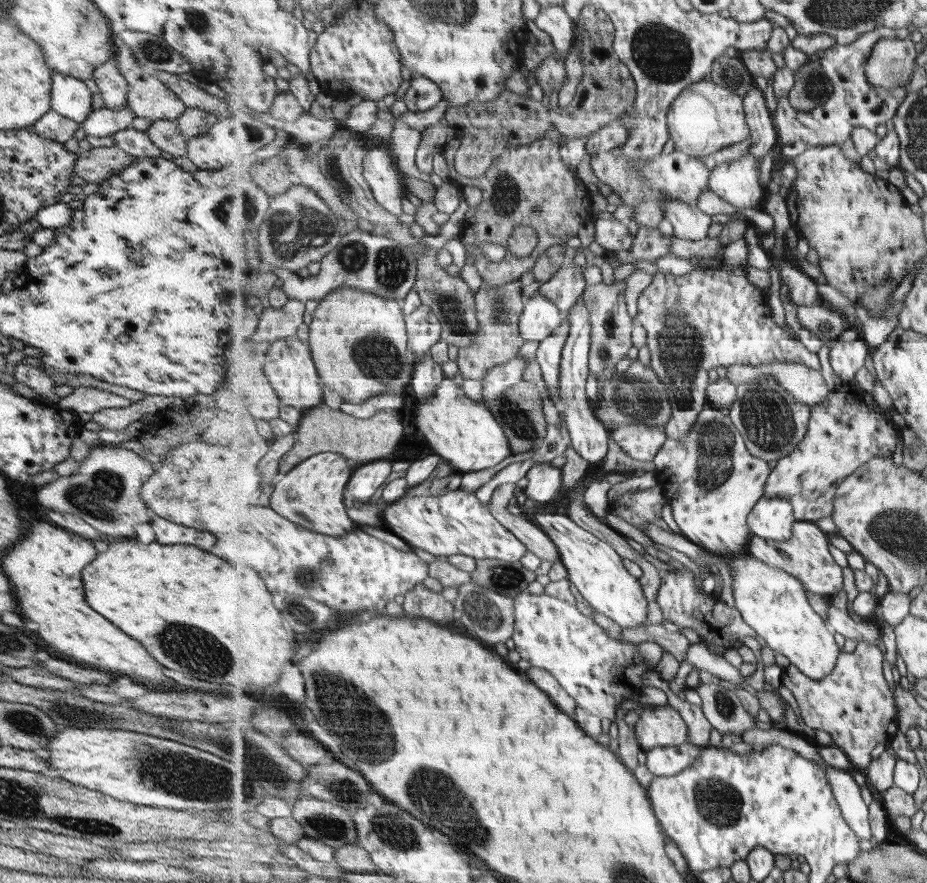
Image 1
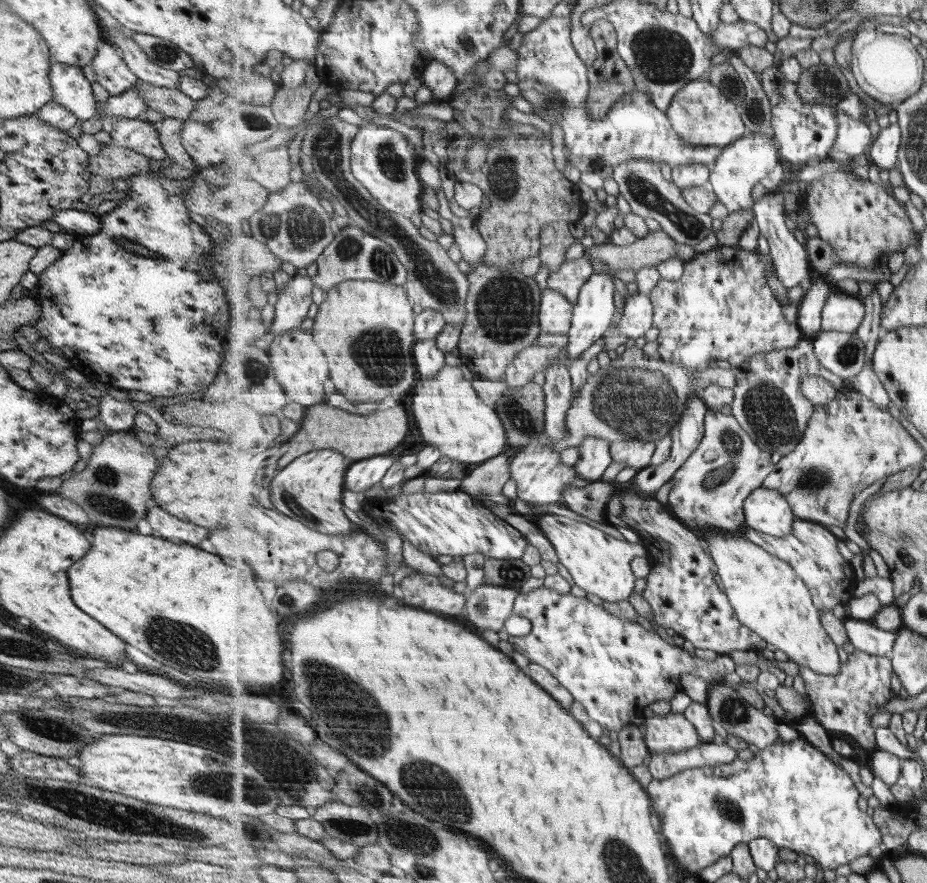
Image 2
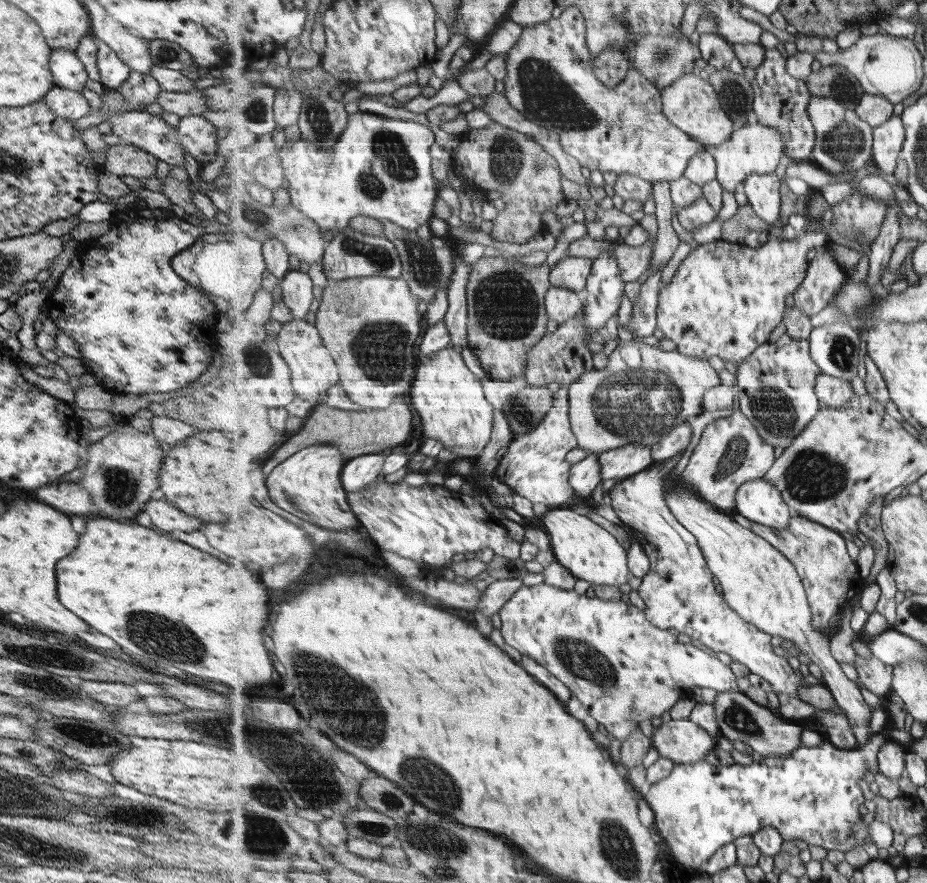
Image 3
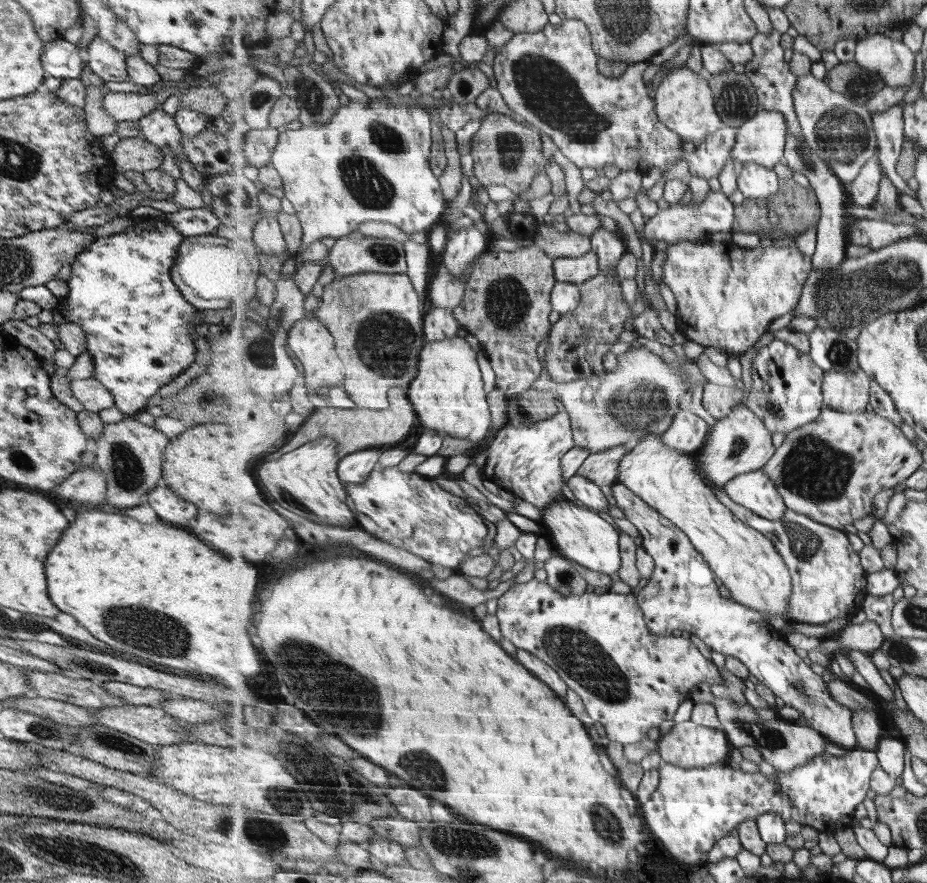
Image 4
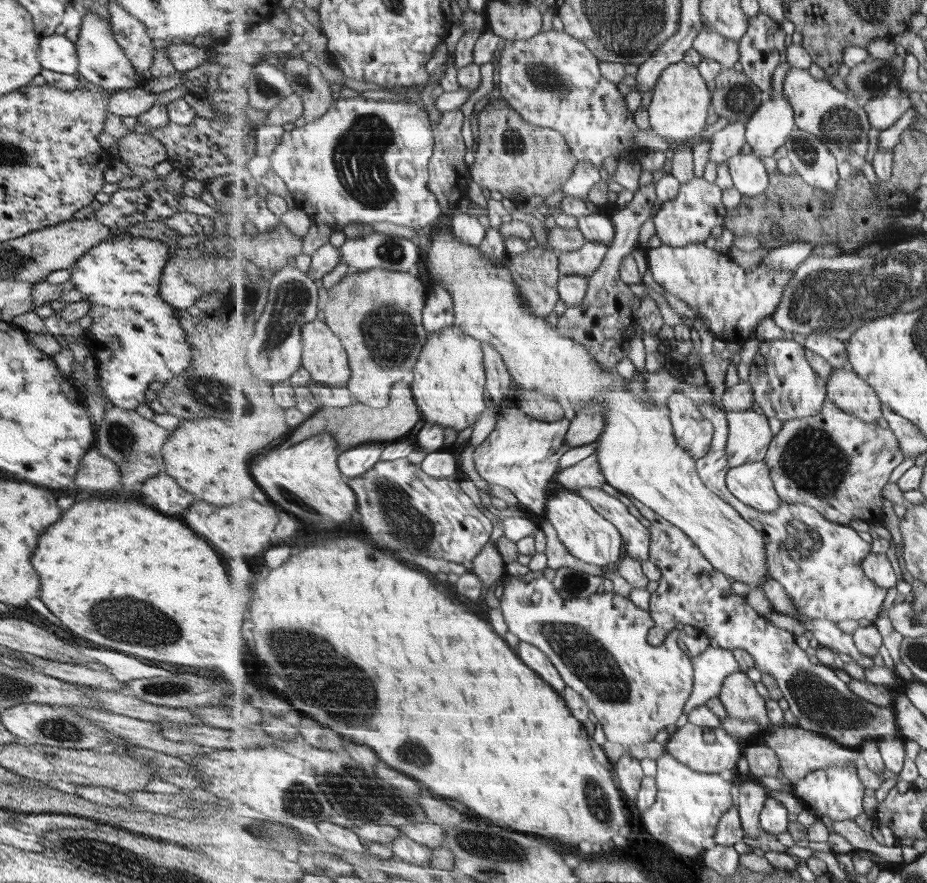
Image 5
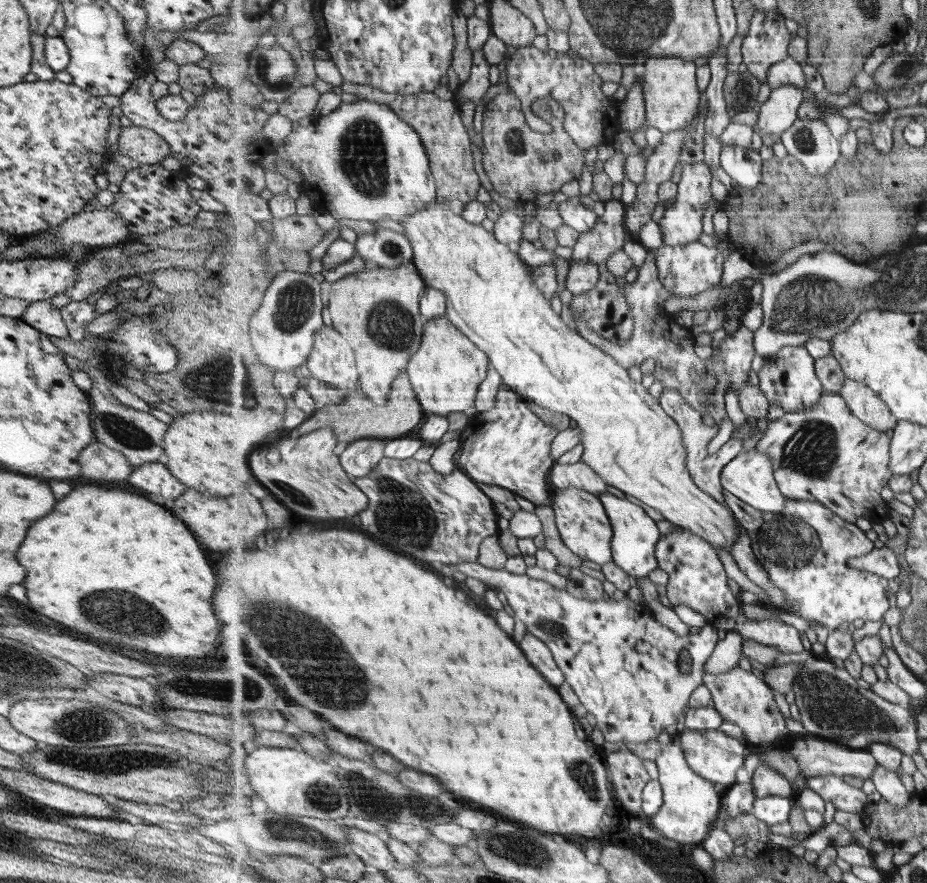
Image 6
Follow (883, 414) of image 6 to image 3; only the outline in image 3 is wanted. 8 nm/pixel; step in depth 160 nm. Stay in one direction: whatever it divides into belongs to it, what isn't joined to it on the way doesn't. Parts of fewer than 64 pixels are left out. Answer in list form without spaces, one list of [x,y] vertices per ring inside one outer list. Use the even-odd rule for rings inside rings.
[[[825,373],[818,377],[815,390],[824,407],[845,407],[855,397],[853,382]]]

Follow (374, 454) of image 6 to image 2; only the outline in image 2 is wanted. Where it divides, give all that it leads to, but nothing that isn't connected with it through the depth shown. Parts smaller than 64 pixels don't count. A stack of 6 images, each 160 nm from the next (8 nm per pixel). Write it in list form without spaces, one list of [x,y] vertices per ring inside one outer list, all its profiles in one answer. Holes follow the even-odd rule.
[[[377,456],[377,458],[354,461],[346,474],[345,489],[353,492],[369,490],[377,482],[382,482],[395,462],[395,458],[391,456]]]

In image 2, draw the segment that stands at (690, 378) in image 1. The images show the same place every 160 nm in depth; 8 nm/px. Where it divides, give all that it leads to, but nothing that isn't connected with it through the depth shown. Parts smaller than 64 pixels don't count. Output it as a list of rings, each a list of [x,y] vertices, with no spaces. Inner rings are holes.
[[[717,245],[708,252],[685,262],[683,276],[676,281],[661,279],[651,291],[654,306],[653,324],[660,331],[658,356],[669,364],[679,364],[692,373],[708,370],[709,362],[726,361],[733,368],[749,362],[757,354],[773,350],[789,350],[804,337],[797,322],[789,324],[783,316],[783,305],[767,284],[770,272],[777,276],[771,254],[743,250],[737,246]],[[695,387],[689,395],[687,407],[671,432],[673,446],[668,462],[663,462],[659,467],[641,469],[633,478],[634,485],[628,492],[623,491],[621,494],[621,519],[639,534],[646,546],[647,556],[652,561],[652,569],[649,576],[646,576],[647,584],[641,595],[652,607],[653,620],[658,625],[664,629],[672,628],[696,648],[713,650],[718,656],[727,655],[733,650],[758,652],[768,642],[740,621],[729,597],[717,586],[715,576],[718,568],[712,555],[707,555],[703,550],[703,538],[672,511],[667,510],[667,504],[661,504],[654,497],[661,486],[675,477],[704,440],[706,417],[710,408]]]

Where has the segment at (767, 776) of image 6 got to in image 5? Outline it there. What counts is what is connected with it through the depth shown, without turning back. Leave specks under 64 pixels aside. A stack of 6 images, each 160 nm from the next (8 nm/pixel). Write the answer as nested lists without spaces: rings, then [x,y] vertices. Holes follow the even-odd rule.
[[[755,778],[742,780],[736,790],[735,802],[739,806],[745,836],[759,838],[762,829],[760,815],[764,810],[769,794],[767,794],[765,786]]]

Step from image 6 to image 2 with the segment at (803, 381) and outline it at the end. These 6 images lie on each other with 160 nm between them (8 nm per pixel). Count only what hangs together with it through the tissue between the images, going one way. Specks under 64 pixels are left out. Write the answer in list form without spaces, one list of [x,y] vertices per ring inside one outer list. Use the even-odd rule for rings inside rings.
[[[807,337],[801,338],[801,342],[795,348],[789,350],[773,350],[767,354],[757,354],[749,358],[749,362],[741,364],[737,370],[737,386],[734,390],[734,402],[729,413],[735,415],[741,426],[752,435],[752,437],[762,446],[763,450],[770,453],[777,452],[782,456],[792,453],[796,446],[800,444],[808,429],[809,421],[812,420],[813,413],[816,412],[816,405],[801,392],[802,378],[810,374],[817,375],[821,372],[822,365],[817,359],[814,350],[814,342]]]

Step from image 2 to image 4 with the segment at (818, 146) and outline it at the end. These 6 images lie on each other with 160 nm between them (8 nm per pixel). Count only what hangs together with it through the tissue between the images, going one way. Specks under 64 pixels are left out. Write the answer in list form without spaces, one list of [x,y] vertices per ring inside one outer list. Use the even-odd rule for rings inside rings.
[[[773,28],[767,34],[758,32],[750,40],[755,56],[751,62],[745,64],[745,74],[747,74],[756,88],[761,108],[782,112],[786,116],[787,132],[797,135],[800,139],[805,139],[803,128],[801,123],[799,123],[794,107],[793,93],[798,76],[792,71],[790,63],[785,62],[785,48],[781,46],[781,36],[783,36],[783,33]]]

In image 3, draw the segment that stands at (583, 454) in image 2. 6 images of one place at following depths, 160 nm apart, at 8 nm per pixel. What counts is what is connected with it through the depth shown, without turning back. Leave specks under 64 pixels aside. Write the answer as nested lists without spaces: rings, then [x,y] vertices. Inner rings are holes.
[[[591,453],[583,461],[572,466],[570,485],[583,499],[592,499],[601,482],[603,479],[601,479],[600,454]]]

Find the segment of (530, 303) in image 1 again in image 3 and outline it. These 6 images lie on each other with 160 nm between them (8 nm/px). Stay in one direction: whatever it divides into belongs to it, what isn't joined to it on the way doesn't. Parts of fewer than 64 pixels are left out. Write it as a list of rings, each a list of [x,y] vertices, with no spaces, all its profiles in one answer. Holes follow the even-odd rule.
[[[552,286],[546,294],[546,309],[558,325],[574,319],[583,308],[583,297],[574,290]]]

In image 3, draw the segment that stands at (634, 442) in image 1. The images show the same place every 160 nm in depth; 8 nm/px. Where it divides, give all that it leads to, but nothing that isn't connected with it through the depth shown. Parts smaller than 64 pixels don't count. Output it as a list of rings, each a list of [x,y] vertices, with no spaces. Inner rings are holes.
[[[629,442],[625,446],[605,451],[600,454],[601,459],[601,479],[613,480],[618,482],[628,479],[634,475],[640,474],[653,466],[652,447],[643,445],[642,443]]]

